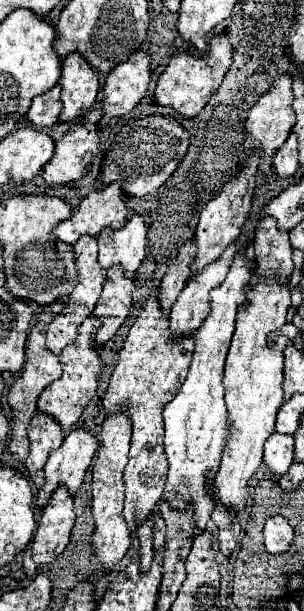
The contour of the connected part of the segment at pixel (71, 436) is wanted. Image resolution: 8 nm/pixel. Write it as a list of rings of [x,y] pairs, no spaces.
[[[84,429],[68,433],[60,449],[52,451],[52,455],[48,457],[48,463],[44,467],[46,485],[38,491],[36,507],[44,507],[50,495],[60,485],[66,485],[68,491],[74,493],[82,485],[86,469],[90,467],[96,449],[98,441]]]

